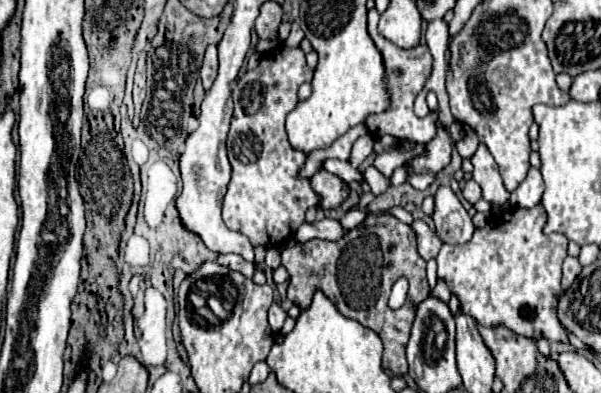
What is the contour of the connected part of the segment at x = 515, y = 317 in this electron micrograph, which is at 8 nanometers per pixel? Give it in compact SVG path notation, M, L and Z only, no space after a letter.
M542 204L534 208L512 208L510 212L490 216L488 224L476 230L470 242L458 246L442 244L436 256L438 280L444 280L450 292L460 300L460 310L464 314L470 314L482 326L506 326L514 334L530 340L546 338L548 342L568 342L568 334L556 316L558 298L562 294L560 268L566 258L568 238L562 234L546 236L542 232L544 224L546 210Z

